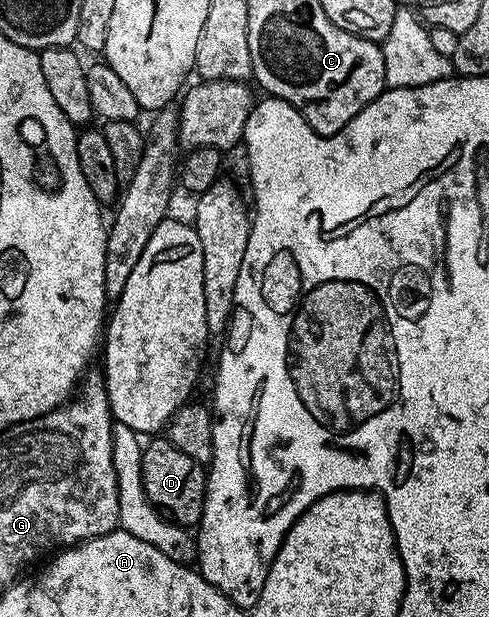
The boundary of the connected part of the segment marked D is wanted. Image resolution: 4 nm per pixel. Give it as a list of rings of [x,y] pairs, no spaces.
[[[152,439],[140,450],[142,463],[142,487],[146,491],[146,499],[167,520],[175,521],[177,525],[196,527],[200,524],[204,492],[206,491],[205,466],[194,463],[190,455],[186,455],[178,447],[174,447],[167,439]]]

